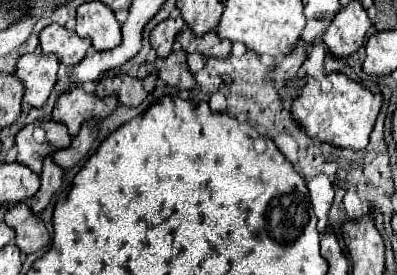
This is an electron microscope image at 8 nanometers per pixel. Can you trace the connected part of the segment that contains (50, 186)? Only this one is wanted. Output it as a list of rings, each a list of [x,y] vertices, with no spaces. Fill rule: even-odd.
[[[46,157],[44,169],[42,169],[42,173],[40,173],[42,185],[40,185],[38,193],[34,195],[36,205],[30,205],[34,213],[40,213],[40,211],[46,209],[46,205],[48,205],[50,199],[52,199],[52,195],[54,195],[54,193],[60,189],[60,185],[62,185],[62,177],[64,177],[62,167],[58,167],[58,165],[52,161],[52,157]]]

